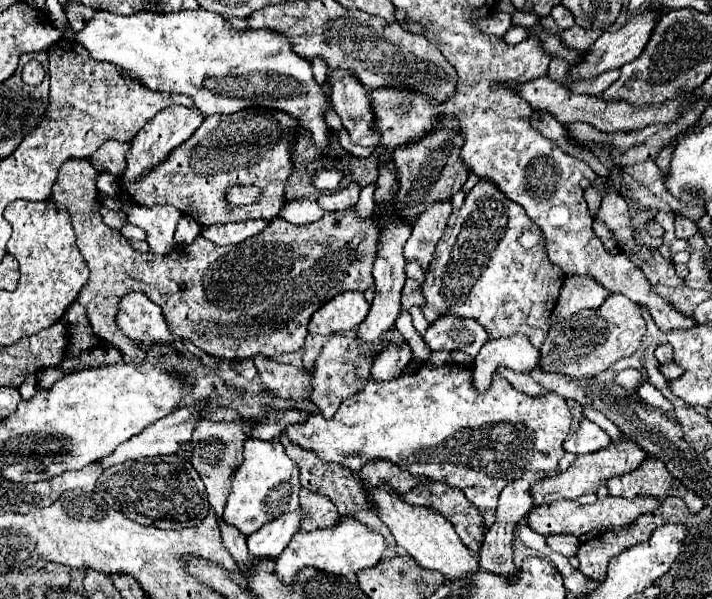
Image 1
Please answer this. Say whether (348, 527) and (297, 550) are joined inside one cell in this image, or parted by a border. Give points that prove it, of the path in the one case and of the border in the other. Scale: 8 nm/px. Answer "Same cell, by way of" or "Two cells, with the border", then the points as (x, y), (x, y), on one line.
Same cell, by way of (318, 547)

